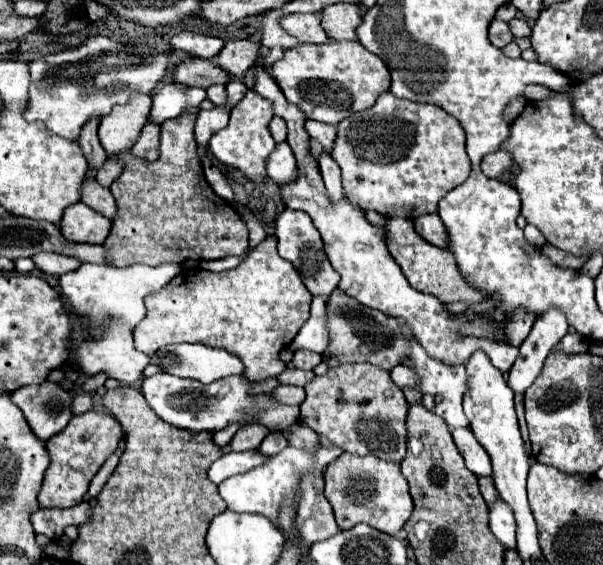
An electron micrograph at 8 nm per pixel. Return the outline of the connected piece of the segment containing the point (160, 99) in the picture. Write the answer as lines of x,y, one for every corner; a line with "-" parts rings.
174,82
162,84
154,98
152,98
152,112
150,112
150,122
154,124
164,124
166,120
178,118
186,110
200,108
204,102
206,92
202,88
178,88

